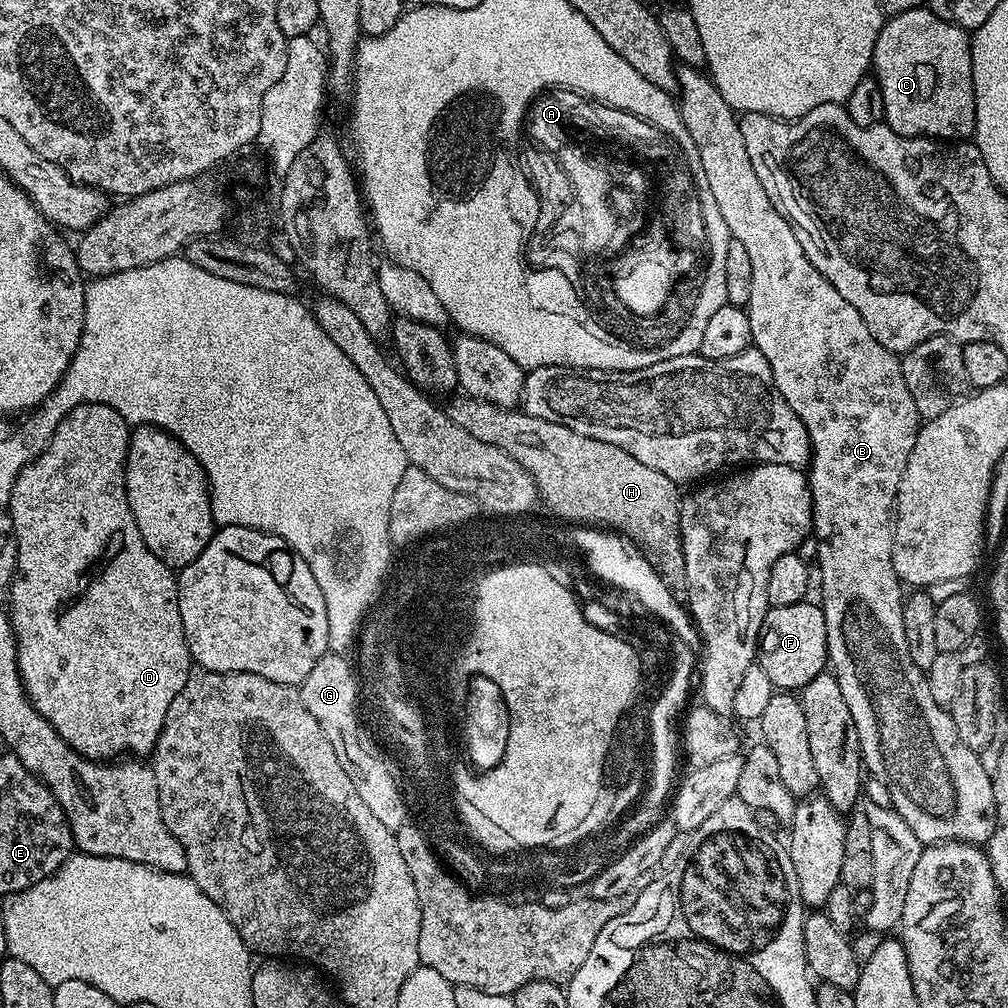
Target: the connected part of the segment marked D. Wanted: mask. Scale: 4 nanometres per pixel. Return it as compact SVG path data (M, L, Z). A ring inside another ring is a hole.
M80 404L54 430L54 438L46 450L34 462L30 462L18 474L14 482L14 490L10 494L6 511L12 518L16 535L16 578L12 582L10 593L10 619L16 635L16 661L20 671L20 681L24 683L24 693L28 700L58 730L58 734L78 754L91 760L111 762L131 754L136 758L144 758L151 753L158 742L158 734L166 722L166 710L170 710L170 702L174 702L174 694L186 686L186 678L194 661L188 653L186 634L182 630L182 614L178 614L178 590L176 589L177 573L163 564L142 542L142 534L138 534L138 522L134 522L134 514L130 514L130 506L126 498L126 482L124 481L124 464L128 460L128 438L130 425L127 420L105 404Z

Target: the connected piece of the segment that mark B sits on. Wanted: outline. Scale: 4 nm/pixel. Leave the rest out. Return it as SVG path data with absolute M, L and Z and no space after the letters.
M687 66L677 67L676 86L680 117L690 138L694 138L694 146L698 150L702 170L706 170L709 192L714 194L714 202L718 202L718 210L726 222L729 237L742 242L742 246L746 246L750 267L754 270L754 276L750 278L750 302L746 305L746 311L750 318L752 344L764 355L766 362L770 362L772 385L780 391L782 398L790 406L790 410L794 410L794 414L798 414L802 426L806 426L806 434L812 447L810 467L807 469L806 475L808 489L812 495L811 535L815 537L818 546L815 563L820 564L821 598L819 597L818 603L823 608L826 618L826 644L830 671L835 676L838 687L842 689L842 698L846 698L846 706L850 706L850 718L854 718L854 726L858 730L863 767L869 777L880 779L886 784L892 799L891 807L906 820L907 826L914 830L914 834L924 846L943 844L946 840L961 840L963 844L977 846L987 845L988 839L992 837L992 831L996 829L996 803L994 802L994 786L991 775L986 770L982 770L979 751L968 748L966 742L962 742L958 738L958 730L952 721L951 711L934 702L925 676L925 669L914 666L914 662L910 658L910 650L906 646L906 630L902 627L902 610L904 609L906 592L902 587L902 581L896 577L894 571L892 529L898 482L902 482L902 470L906 470L906 462L910 462L910 450L914 450L914 442L920 433L922 421L918 414L918 406L914 406L914 398L910 398L910 389L906 387L906 378L902 378L897 353L886 350L886 346L882 346L878 342L878 338L874 338L874 334L870 334L870 326L866 326L866 322L862 322L862 314L858 314L858 310L854 310L854 306L850 306L850 302L846 302L846 298L842 298L842 294L838 294L838 290L834 290L832 283L816 269L814 262L810 262L810 258L806 258L806 250L802 250L802 242L798 242L796 229L785 216L778 214L778 210L774 210L774 202L770 202L758 174L754 174L754 162L750 162L750 154L746 154L746 138L742 138L737 113L728 105L726 98L722 98L718 86L707 71Z

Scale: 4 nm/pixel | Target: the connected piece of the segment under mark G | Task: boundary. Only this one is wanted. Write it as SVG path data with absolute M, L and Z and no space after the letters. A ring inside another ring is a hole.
M325 652L322 658L318 658L314 670L310 670L310 674L306 674L304 681L299 684L300 697L306 710L310 710L314 718L318 718L324 733L332 739L342 766L354 782L354 790L358 790L362 802L366 802L370 814L374 814L374 818L378 818L382 826L395 830L409 819L410 809L401 781L399 784L392 773L392 764L388 761L387 754L372 741L371 734L360 721L362 684L358 679L357 669L354 664L352 668L348 659L347 655L338 652Z

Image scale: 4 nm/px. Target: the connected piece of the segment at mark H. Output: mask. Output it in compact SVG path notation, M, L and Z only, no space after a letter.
M456 394L452 398L446 404L450 422L462 426L466 434L474 434L474 438L482 438L482 442L490 442L490 446L510 454L514 462L531 474L532 481L544 490L558 512L578 520L600 520L609 533L631 541L648 559L658 578L662 578L670 594L678 601L687 601L684 536L680 533L682 492L666 474L650 470L634 454L626 454L626 450L618 450L610 442L586 438L586 434L578 434L558 422L546 422L546 418L534 418L516 408L494 406L473 396Z

